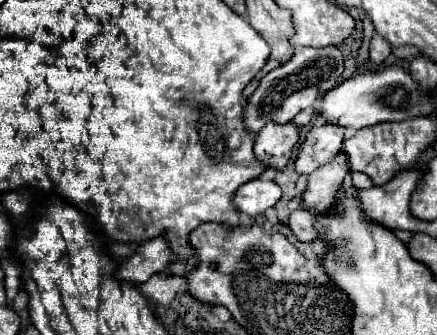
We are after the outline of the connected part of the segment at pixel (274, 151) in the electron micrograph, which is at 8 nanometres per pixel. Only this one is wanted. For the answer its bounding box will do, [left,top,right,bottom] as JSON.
[254,123,300,169]

